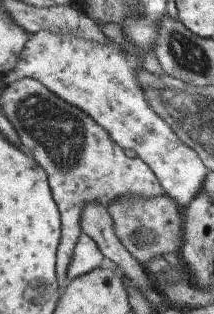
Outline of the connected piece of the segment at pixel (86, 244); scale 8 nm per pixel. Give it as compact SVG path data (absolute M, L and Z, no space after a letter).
M83 234L76 246L68 277L72 281L75 277L90 273L93 269L98 269L107 263L107 259L96 241L88 234Z

